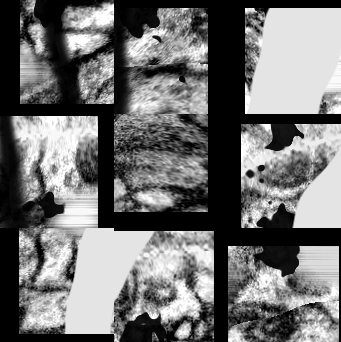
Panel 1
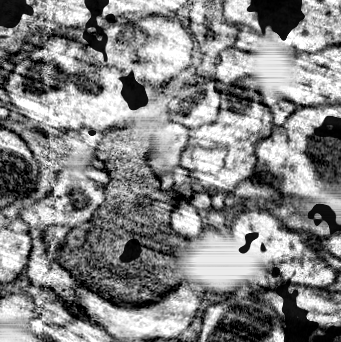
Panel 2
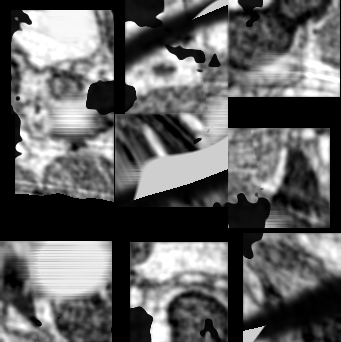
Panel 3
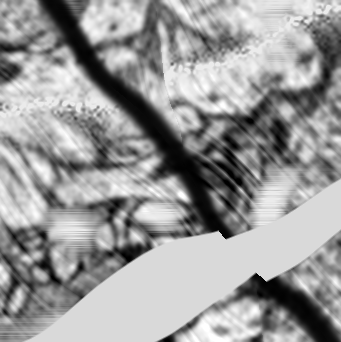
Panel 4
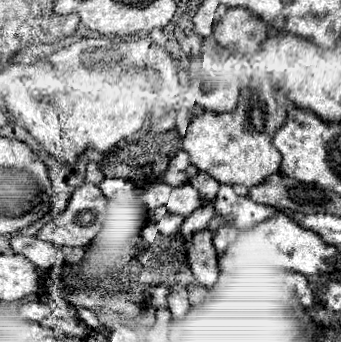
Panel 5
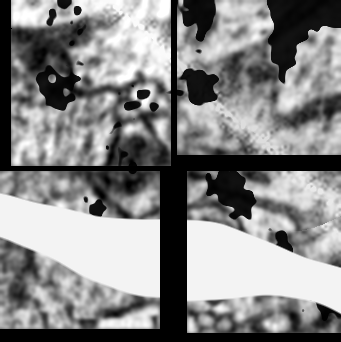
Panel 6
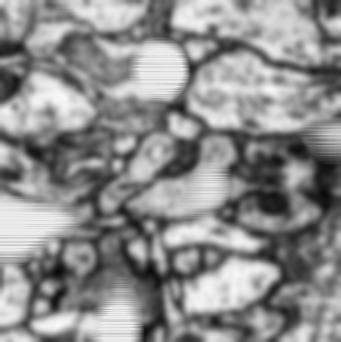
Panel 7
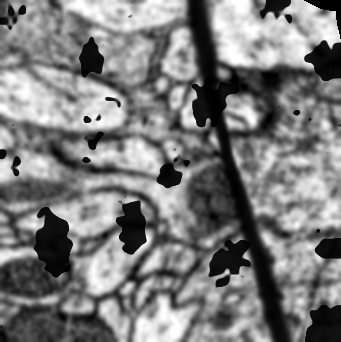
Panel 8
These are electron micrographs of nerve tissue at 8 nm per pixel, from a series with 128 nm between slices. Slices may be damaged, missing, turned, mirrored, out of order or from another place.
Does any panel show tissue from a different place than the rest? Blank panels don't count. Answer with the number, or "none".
3

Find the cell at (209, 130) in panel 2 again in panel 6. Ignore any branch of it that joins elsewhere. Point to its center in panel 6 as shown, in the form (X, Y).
(193, 134)

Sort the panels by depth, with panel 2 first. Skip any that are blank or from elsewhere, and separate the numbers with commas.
2, 5, 1, 7, 4, 6, 8

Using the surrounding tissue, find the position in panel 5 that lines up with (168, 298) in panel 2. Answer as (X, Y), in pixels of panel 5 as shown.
(169, 278)

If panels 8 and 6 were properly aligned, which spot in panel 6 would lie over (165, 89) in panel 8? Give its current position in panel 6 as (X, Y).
(228, 66)

